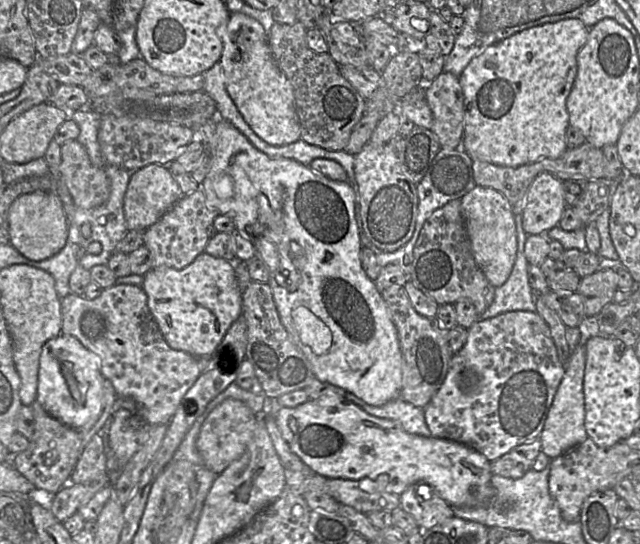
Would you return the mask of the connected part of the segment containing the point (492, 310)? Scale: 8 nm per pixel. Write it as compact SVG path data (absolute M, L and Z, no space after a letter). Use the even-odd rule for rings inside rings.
M522 216L514 217L517 231L517 256L509 278L501 286L496 287L493 302L479 316L479 319L489 319L501 313L512 311L536 312L533 289L528 278L528 261L524 246L528 234L522 226Z

